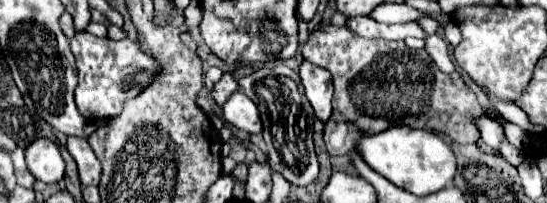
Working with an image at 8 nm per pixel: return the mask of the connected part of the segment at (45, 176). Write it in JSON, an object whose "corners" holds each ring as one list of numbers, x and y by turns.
{"corners":[[37,139,25,149,25,159,29,171,35,175,35,179,45,183,57,183,63,177,65,161,61,157,59,147,53,141]]}

